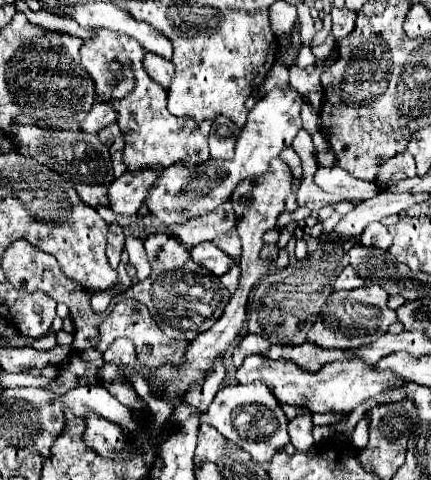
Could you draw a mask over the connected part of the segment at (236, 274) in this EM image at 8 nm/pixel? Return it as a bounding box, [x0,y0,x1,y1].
[220,264,240,294]

